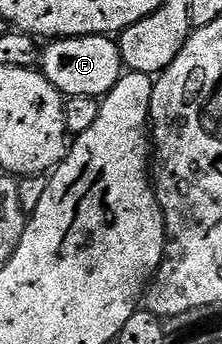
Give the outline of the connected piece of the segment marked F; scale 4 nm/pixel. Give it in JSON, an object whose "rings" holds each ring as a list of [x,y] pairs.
{"rings":[[[70,36],[64,40],[52,40],[46,47],[41,52],[43,77],[58,92],[62,92],[64,97],[102,98],[109,90],[113,90],[113,86],[117,86],[117,82],[123,77],[123,59],[119,53],[119,45],[112,37]]]}

